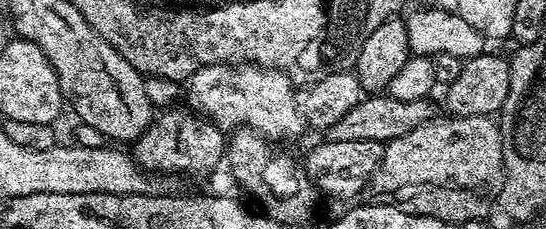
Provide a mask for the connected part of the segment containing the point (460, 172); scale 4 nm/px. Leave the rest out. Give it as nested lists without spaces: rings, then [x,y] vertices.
[[[458,115],[456,117],[434,117],[421,123],[411,133],[385,144],[383,161],[375,169],[367,188],[372,196],[379,189],[397,187],[401,183],[427,181],[443,183],[457,181],[463,185],[477,185],[489,189],[491,195],[501,194],[503,177],[503,137],[496,118],[487,115]]]

